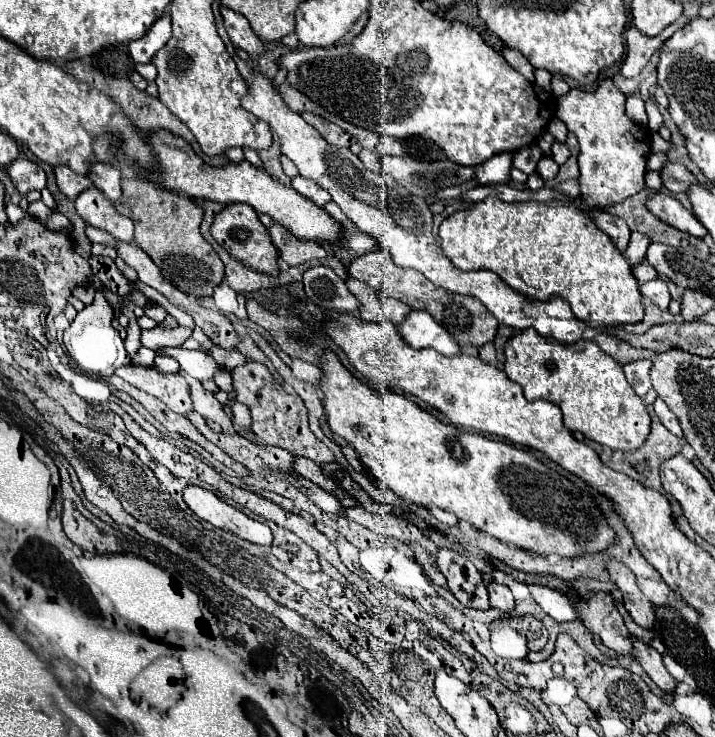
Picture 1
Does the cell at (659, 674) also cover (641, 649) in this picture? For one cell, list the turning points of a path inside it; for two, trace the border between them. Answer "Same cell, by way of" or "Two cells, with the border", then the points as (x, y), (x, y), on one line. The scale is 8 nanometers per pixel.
Same cell, by way of (649, 663)

